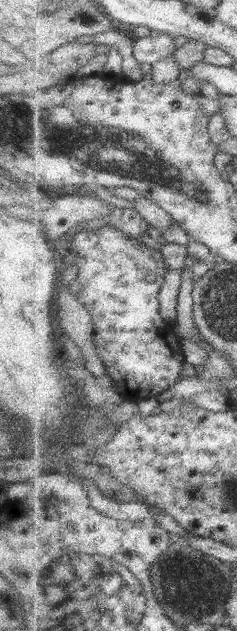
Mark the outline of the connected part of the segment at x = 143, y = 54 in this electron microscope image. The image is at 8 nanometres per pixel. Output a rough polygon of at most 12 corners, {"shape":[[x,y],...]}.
{"shape":[[151,30],[135,38],[134,56],[149,65],[174,56],[175,37]]}

